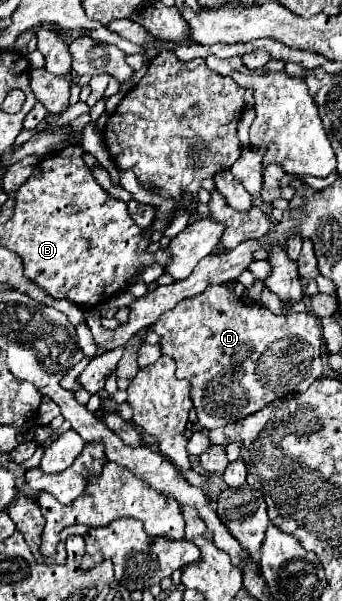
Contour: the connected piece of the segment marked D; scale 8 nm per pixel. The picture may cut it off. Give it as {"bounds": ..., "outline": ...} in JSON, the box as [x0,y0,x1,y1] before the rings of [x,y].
{"bounds":[154,285,324,429],"outline":[[[210,285],[200,295],[180,301],[154,323],[154,331],[162,337],[162,353],[176,361],[176,377],[192,383],[198,423],[206,429],[240,421],[278,397],[302,393],[324,373],[324,363],[320,359],[322,329],[312,311],[294,313],[288,317],[274,315],[268,307],[244,303],[234,295],[234,289],[226,285]]]}

